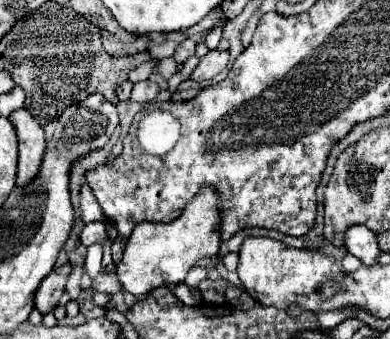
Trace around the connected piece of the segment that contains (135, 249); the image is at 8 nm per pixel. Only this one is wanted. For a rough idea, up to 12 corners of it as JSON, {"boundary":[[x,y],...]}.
{"boundary":[[217,192],[169,224],[141,222],[115,266],[133,296],[183,284],[219,252]]}

